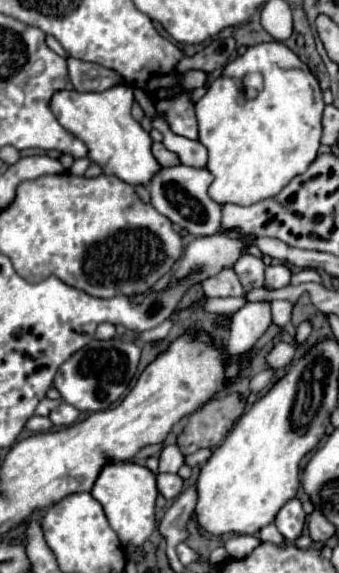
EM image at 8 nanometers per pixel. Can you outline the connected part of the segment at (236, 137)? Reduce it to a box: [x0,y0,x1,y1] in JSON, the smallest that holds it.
[195,41,323,205]

